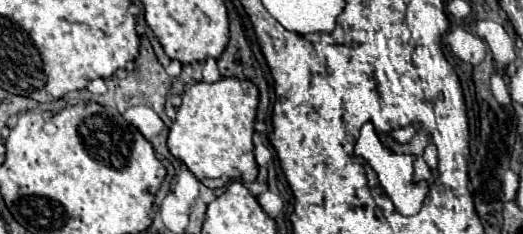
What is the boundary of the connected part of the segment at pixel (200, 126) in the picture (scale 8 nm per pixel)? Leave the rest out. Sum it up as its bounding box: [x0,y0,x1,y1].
[168,78,258,188]

